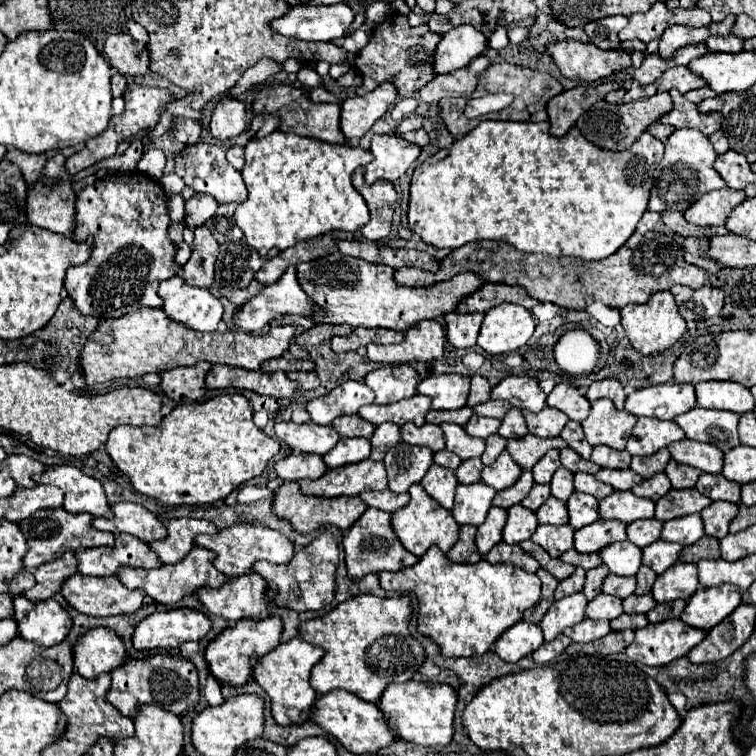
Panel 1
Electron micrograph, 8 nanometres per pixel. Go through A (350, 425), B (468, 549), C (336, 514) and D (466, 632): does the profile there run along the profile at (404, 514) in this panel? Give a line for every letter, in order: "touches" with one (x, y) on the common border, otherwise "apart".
A: apart
B: touches (456, 541)
C: apart
D: touches (437, 547)

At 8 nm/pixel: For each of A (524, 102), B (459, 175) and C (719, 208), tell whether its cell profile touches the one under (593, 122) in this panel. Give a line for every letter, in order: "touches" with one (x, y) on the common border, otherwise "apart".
A: apart
B: touches (605, 148)
C: apart

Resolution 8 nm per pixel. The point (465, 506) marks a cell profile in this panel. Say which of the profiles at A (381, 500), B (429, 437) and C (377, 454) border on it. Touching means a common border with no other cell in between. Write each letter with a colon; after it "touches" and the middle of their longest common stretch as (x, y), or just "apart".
A: apart
B: apart
C: apart

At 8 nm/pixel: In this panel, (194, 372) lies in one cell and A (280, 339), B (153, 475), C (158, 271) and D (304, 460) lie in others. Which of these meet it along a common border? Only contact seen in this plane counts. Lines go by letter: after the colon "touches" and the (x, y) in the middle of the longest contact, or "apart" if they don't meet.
A: touches (187, 366)
B: touches (190, 402)
C: apart
D: apart

